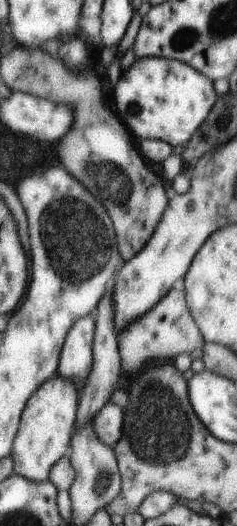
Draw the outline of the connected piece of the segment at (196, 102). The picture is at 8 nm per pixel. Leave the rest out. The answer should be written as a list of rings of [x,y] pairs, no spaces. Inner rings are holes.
[[[135,58],[120,75],[114,99],[118,117],[140,140],[164,139],[170,145],[190,140],[216,103],[214,82],[190,65],[166,58]],[[132,127],[132,129],[130,129]]]

